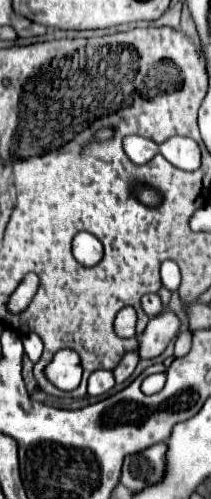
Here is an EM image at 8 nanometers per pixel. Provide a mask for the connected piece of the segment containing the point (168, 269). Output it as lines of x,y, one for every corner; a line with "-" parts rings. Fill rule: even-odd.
165,260
161,264
161,282
169,290
177,290
179,288
179,284
181,284
181,270
179,270
179,266
175,262

